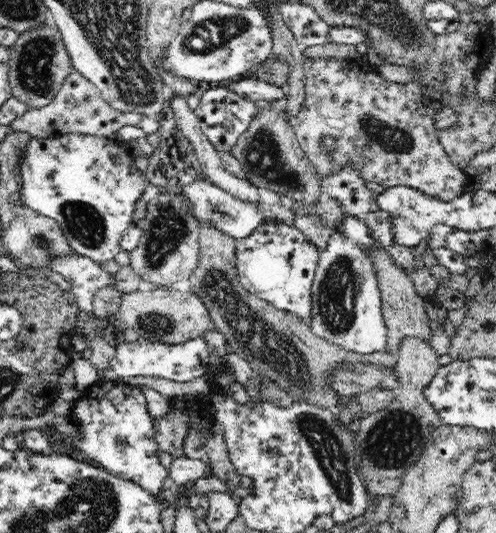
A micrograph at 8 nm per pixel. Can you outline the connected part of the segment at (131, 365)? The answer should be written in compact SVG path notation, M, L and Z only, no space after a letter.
M202 336L186 341L186 343L168 344L153 343L140 338L129 343L124 341L115 346L116 354L110 367L104 372L100 381L117 381L119 378L133 378L138 376L151 376L155 378L172 379L172 381L192 381L202 377L209 371L209 350Z

